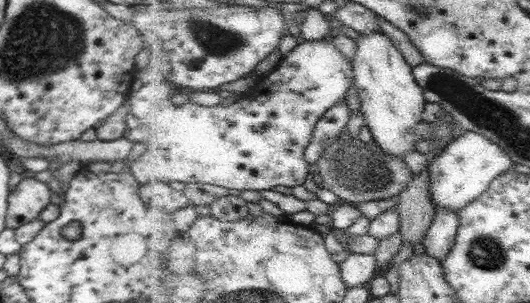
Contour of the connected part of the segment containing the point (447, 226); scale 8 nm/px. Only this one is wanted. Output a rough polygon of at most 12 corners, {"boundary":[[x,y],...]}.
{"boundary":[[439,209],[424,239],[426,252],[445,262],[462,217]]}

